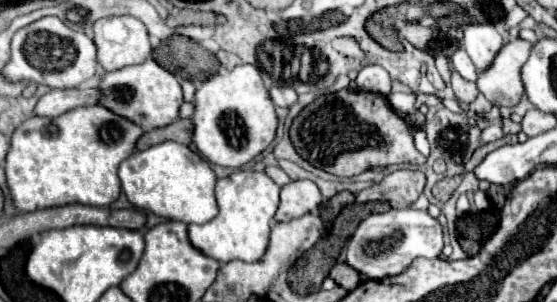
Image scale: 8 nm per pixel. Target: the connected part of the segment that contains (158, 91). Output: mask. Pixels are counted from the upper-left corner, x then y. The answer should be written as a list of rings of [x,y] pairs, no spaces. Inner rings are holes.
[[[146,60],[144,64],[126,66],[122,70],[110,72],[100,80],[98,86],[104,94],[100,102],[102,106],[114,110],[124,118],[130,118],[132,122],[140,124],[144,130],[162,128],[180,118],[180,106],[184,102],[180,80],[172,72],[158,66],[154,60]]]

